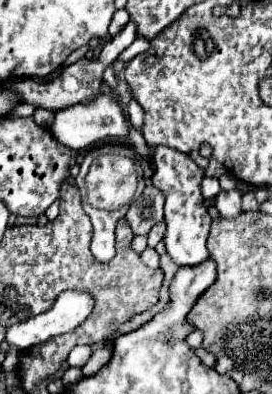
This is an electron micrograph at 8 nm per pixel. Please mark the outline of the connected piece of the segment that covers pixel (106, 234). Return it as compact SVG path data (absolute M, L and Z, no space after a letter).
M84 202L84 212L90 216L93 225L92 254L96 260L106 262L114 256L114 228L120 218L124 218L128 207L120 210L96 210L94 206Z

